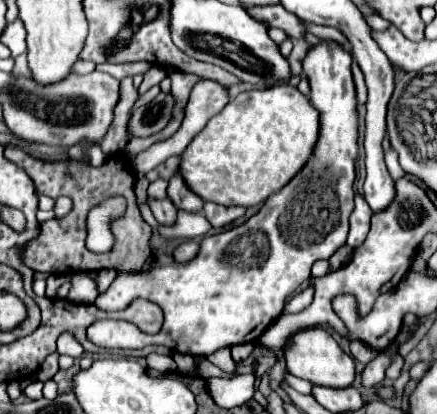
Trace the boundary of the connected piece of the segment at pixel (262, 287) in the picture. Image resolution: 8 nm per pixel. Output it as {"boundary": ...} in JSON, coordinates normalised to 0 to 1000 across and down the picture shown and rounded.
{"boundary":[[[735,97],[712,111],[698,145],[693,174],[707,184],[712,203],[712,246],[735,271],[735,314],[730,343],[716,372],[716,386],[634,469],[616,473],[602,502],[574,522],[561,541],[538,546],[519,560],[474,570],[460,585],[460,604],[437,633],[405,633],[391,618],[355,609],[359,643],[327,662],[281,662],[268,657],[259,686],[222,715],[217,739],[231,749],[286,749],[304,720],[332,720],[368,739],[378,754],[373,792],[359,807],[327,807],[304,841],[332,841],[341,831],[373,831],[396,850],[437,855],[437,860],[478,860],[497,841],[533,836],[551,826],[588,821],[629,773],[643,763],[657,720],[680,700],[693,676],[707,676],[712,643],[725,628],[757,623],[794,580],[799,517],[808,512],[808,435],[812,435],[812,382],[817,382],[817,237],[812,203],[803,179],[808,140],[803,130],[767,97]]]}

